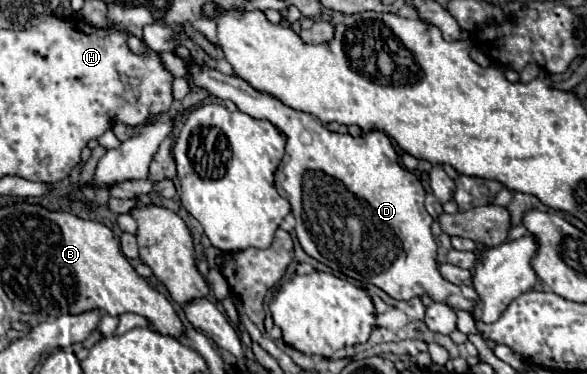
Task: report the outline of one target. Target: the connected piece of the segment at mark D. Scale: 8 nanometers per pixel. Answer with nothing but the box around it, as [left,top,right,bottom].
[174,45,476,313]

